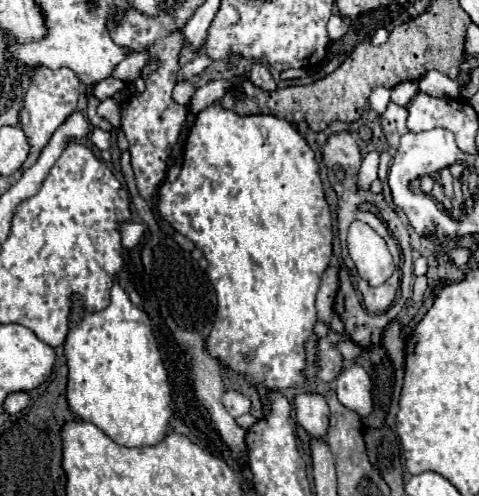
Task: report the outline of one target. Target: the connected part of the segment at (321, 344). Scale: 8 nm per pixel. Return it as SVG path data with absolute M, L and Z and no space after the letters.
M328 331L326 337L322 337L318 341L318 349L320 349L320 371L318 371L318 379L322 381L332 381L340 369L344 367L344 359L338 351L338 343L348 341L350 337L346 333L336 333L336 331Z

